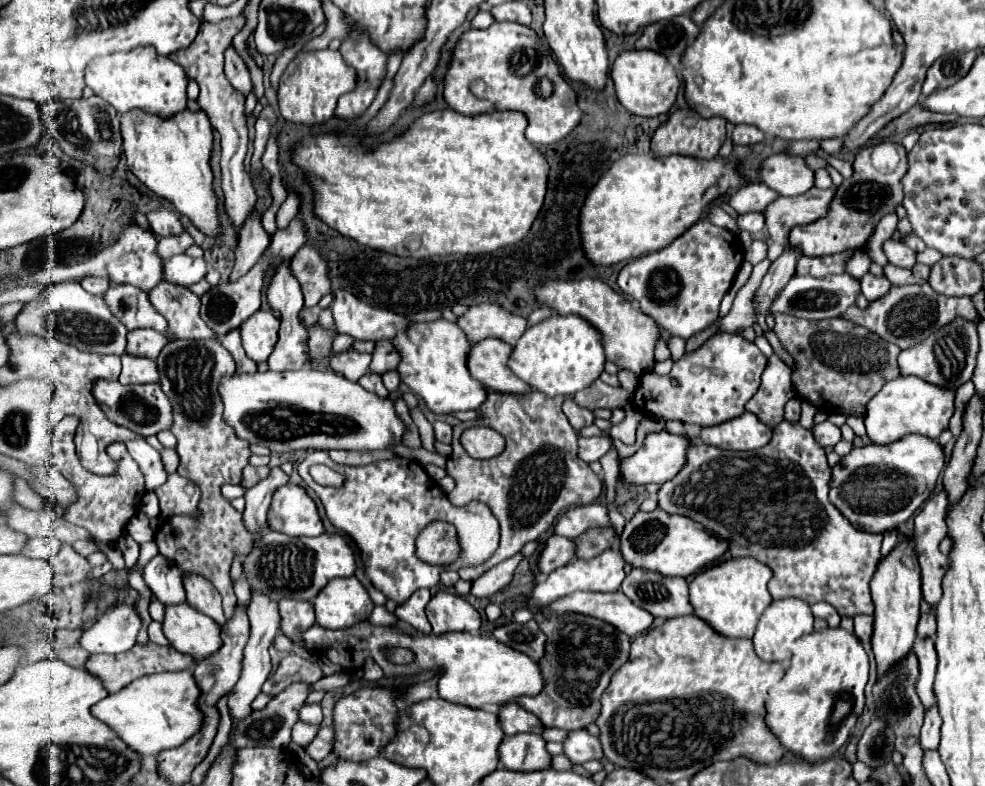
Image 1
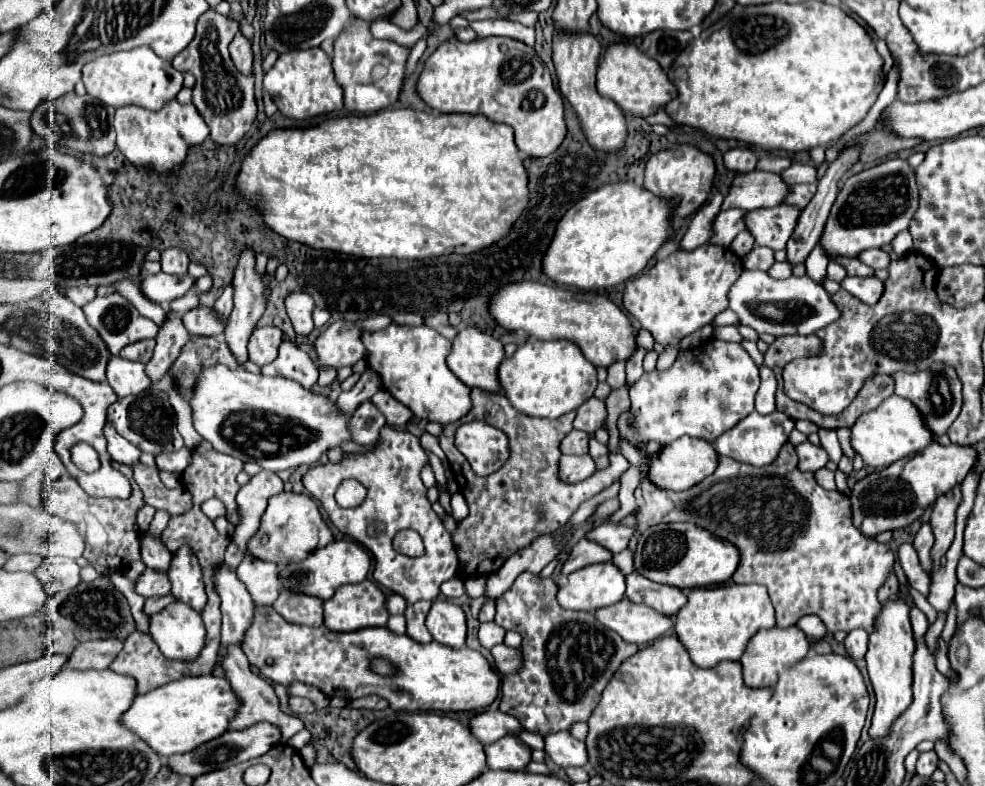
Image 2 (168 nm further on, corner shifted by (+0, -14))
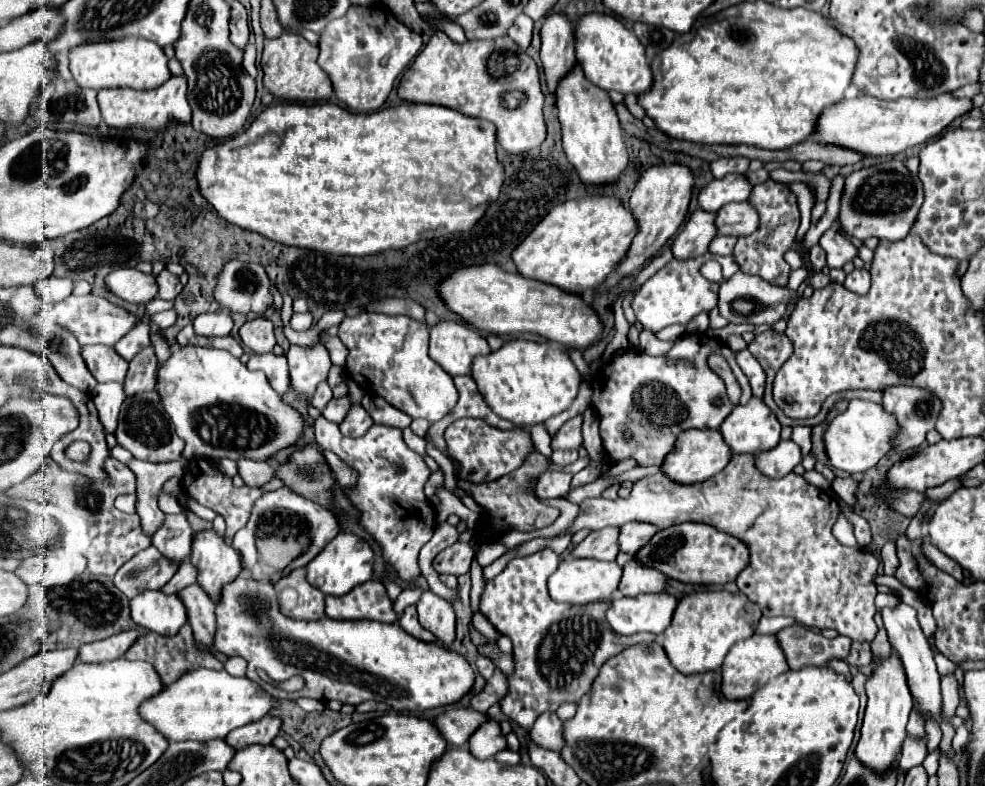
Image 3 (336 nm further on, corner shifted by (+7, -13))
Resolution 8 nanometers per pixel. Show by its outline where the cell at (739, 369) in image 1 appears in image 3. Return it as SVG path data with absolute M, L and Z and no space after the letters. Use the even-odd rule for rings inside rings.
M691 333L685 335L673 349L663 357L651 357L643 351L625 351L621 357L603 367L601 375L593 385L593 409L599 413L601 421L601 439L603 447L615 461L625 457L633 457L639 465L661 465L661 457L665 457L681 431L687 429L719 429L723 419L735 409L735 405L727 399L723 379L709 367L709 355L723 355L739 381L743 395L741 405L747 405L751 395L751 385L745 373L739 369L735 361L735 353L717 337L709 337L707 333ZM673 359L689 359L691 363L671 365ZM721 397L723 405L715 407L713 401ZM623 429L633 431L633 441L625 441L621 437Z

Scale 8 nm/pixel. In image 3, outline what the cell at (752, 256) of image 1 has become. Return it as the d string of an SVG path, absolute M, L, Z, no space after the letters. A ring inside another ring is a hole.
M769 179L761 185L753 187L749 201L761 213L761 229L757 229L757 233L753 233L749 237L741 237L737 241L733 257L739 265L739 269L747 275L759 275L769 283L787 285L789 289L796 291L808 277L808 272L803 267L791 271L791 267L783 259L783 253L787 249L791 249L791 245L797 237L797 229L799 229L799 209L797 209L797 201L795 201L793 191L789 191L787 183L779 183L779 181Z

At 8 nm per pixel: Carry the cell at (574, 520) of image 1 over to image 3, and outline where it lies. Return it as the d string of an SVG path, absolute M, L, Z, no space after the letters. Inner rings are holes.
M625 523L619 531L619 549L635 555L637 549L641 549L641 545L645 545L645 541L649 541L655 531L657 527L651 523Z

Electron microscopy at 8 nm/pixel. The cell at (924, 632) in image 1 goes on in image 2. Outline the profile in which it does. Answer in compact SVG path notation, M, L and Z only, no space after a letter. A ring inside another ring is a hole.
M912 606L910 608L910 622L914 628L914 638L922 638L928 630L928 620L926 620L924 612L920 612L916 606Z

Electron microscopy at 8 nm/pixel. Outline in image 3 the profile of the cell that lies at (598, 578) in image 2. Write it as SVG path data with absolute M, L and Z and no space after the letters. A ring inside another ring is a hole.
M565 559L559 563L557 571L549 577L549 595L557 603L571 603L571 605L609 601L617 591L619 581L621 581L621 567L615 561Z

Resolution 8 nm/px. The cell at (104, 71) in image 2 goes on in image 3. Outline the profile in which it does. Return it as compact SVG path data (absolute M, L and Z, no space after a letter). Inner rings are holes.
M125 37L125 41L105 41L105 43L91 43L71 49L69 53L69 69L77 85L87 89L135 89L135 91L149 91L163 85L171 71L167 67L169 59L165 57L159 45L153 41L141 41L137 37Z

